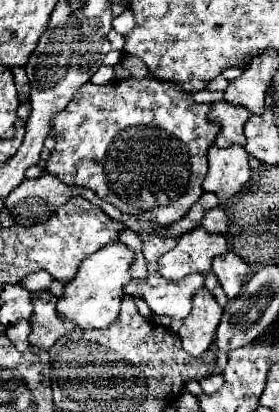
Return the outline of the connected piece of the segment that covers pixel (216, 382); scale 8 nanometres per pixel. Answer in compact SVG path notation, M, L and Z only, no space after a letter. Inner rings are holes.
M210 375L210 377L206 377L206 379L202 379L200 381L200 385L202 385L202 391L206 393L206 395L212 395L214 391L218 391L220 387L222 387L222 375Z

